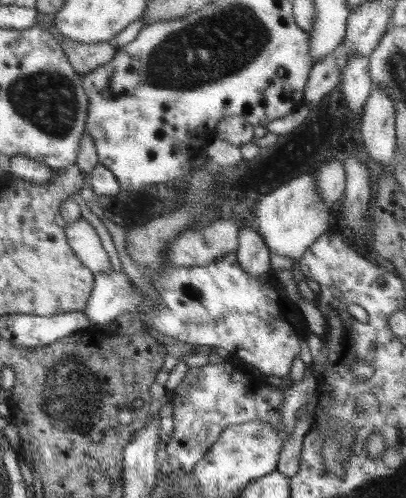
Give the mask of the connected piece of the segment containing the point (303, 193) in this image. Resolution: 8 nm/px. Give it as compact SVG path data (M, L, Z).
M314 172L295 177L256 203L253 221L270 253L298 260L328 230L331 207L316 193L314 177Z

